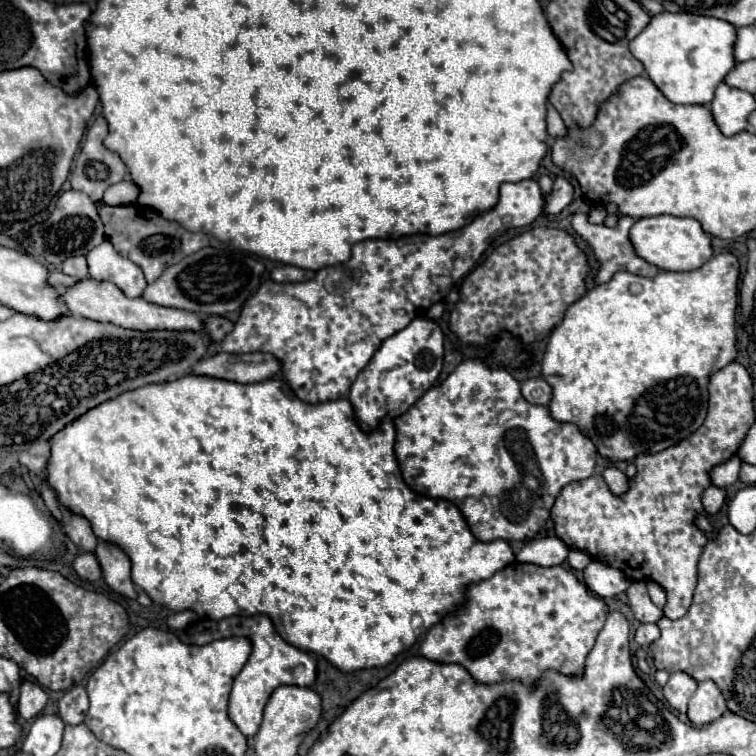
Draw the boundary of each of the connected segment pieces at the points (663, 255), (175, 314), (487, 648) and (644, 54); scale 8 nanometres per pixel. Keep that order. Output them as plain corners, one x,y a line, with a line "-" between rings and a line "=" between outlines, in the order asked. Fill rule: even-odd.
672,215
644,217
634,223
630,239
638,255
666,271
692,271
702,267
702,263
706,263
714,255
710,235
702,229
702,225
696,219
680,219
=
84,279
76,283
74,287
66,289
62,293
62,305
74,315
74,317
84,317
92,321
102,321
102,323
114,323
124,329
134,329
134,331
154,331
154,329
168,329
168,331
204,331
204,319
192,311
182,311
182,309
172,309
172,307
162,307
144,301
142,297
130,299
126,297
114,283
108,281
94,281
94,279
=
516,561
506,565
490,579
470,585
466,593
466,605
448,615
442,623
438,623
438,627
432,627
426,633
418,653
436,663
458,663
472,675
476,683
482,685
518,681
530,689
536,689
540,675
548,669
560,671
566,677
582,675
584,661
594,647
596,635
604,627
606,615
606,601
580,583
570,567
540,567
=
660,13
654,15
650,25
630,43
632,55
644,63
648,77
654,85
672,101
682,105
710,105
714,99
716,87
724,81
724,77
734,69
734,43
736,43
736,27
714,17
690,15
690,13

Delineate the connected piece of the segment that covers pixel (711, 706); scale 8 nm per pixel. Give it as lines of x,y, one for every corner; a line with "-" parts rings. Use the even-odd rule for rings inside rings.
702,681
702,683
698,683
698,689
690,699
688,719
694,725
702,727
702,725
708,725
708,723
716,721
718,717
722,717
726,709
728,709
726,701
724,701
722,693
718,691
716,683
714,681

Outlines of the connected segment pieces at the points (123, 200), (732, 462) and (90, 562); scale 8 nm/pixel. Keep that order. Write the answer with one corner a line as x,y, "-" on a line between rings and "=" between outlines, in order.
122,181
112,187
112,205
134,205
138,201
140,189
132,181
=
738,455
730,457
728,461
724,461
724,463
720,463
720,465
714,465
712,471
710,471
710,481
712,481
712,485
716,485
716,487
728,487
728,485
732,485
734,481
738,481
740,465
742,465
742,461
740,461
=
82,553
82,555
78,555
74,559
74,569
86,581
98,581
102,577
102,569
100,569
100,563
98,563
98,559
96,559
94,553

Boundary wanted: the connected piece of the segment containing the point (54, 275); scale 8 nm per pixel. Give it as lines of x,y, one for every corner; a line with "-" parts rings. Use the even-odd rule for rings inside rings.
50,271
50,285
52,285
52,287
64,289
64,287
70,287
70,285
74,285
74,283
76,283
76,279
66,277
62,271

